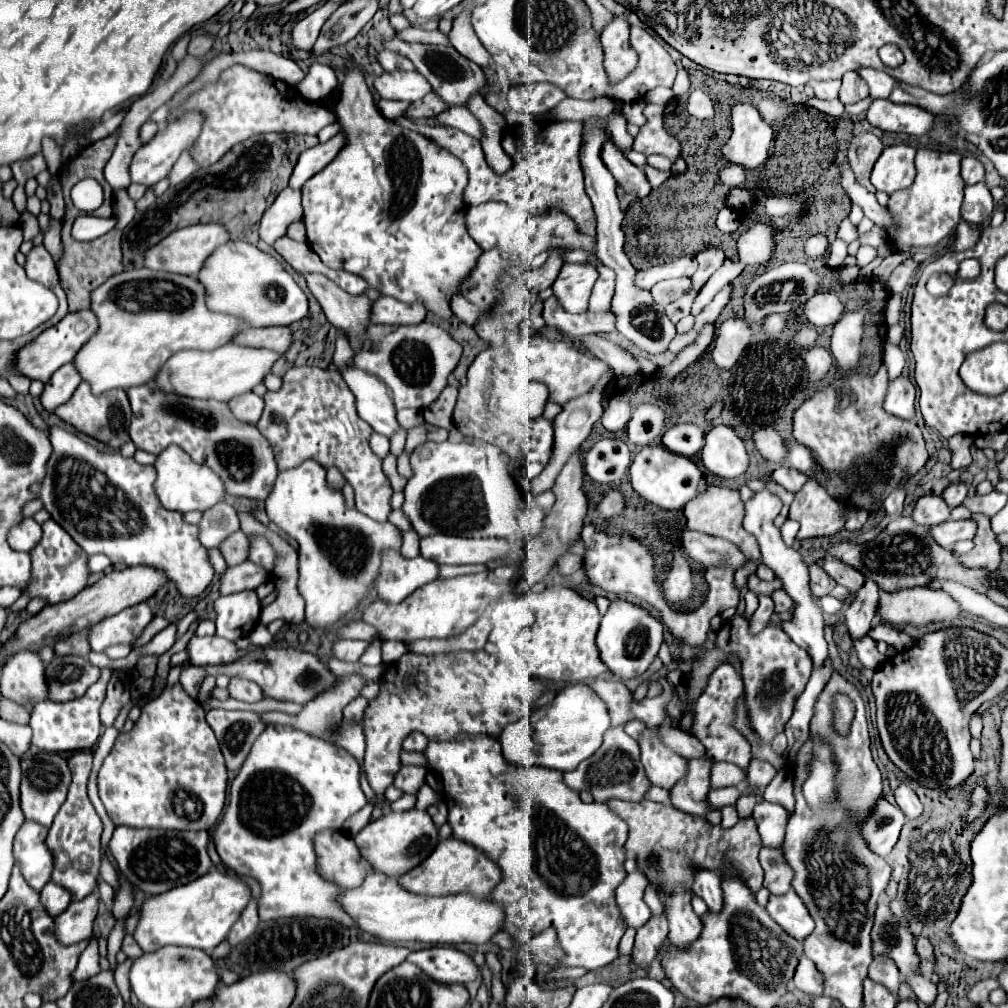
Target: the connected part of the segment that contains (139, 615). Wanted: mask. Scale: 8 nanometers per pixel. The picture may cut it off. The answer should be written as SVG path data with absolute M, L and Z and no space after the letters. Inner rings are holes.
M146 602L132 606L128 610L122 610L120 614L108 616L102 622L88 626L88 642L94 652L102 652L112 644L132 644L132 640L142 634L152 618L152 608Z

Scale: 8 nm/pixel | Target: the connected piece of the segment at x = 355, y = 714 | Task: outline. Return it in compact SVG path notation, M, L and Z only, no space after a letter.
M356 698L356 700L352 700L346 708L344 708L344 718L348 718L348 720L360 720L362 718L362 714L364 714L364 710L366 710L366 706L368 706L368 700L366 698Z

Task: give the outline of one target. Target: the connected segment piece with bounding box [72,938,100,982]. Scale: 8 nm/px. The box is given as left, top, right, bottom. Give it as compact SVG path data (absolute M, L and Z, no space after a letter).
M92 938L90 944L88 944L88 948L86 948L86 950L82 952L82 956L80 956L78 968L74 970L72 978L74 978L74 982L76 982L76 980L92 978L92 976L96 976L98 972L100 972L100 968L98 968L98 942Z

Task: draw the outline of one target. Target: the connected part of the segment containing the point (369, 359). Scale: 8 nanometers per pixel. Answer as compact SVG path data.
M420 322L414 326L374 324L368 326L368 336L370 346L354 356L354 366L374 374L386 384L396 410L428 408L446 386L446 378L462 354L462 346L436 322Z

